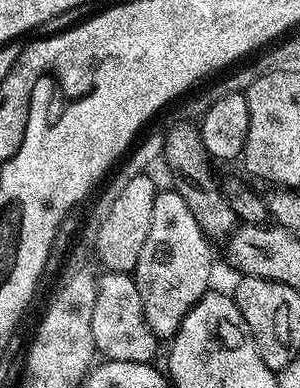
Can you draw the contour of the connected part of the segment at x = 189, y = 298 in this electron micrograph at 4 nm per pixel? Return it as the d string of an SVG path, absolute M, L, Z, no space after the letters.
M177 190L159 191L156 202L152 202L152 226L148 226L148 238L140 250L140 262L136 262L132 273L136 282L136 290L140 290L144 316L155 336L159 338L175 336L188 310L192 310L194 303L206 295L211 287L210 267L214 264L214 256L210 253L210 248L212 248L211 241L207 240L205 234L202 233L200 222L196 222L192 210L188 210L188 202L184 202L184 198Z

